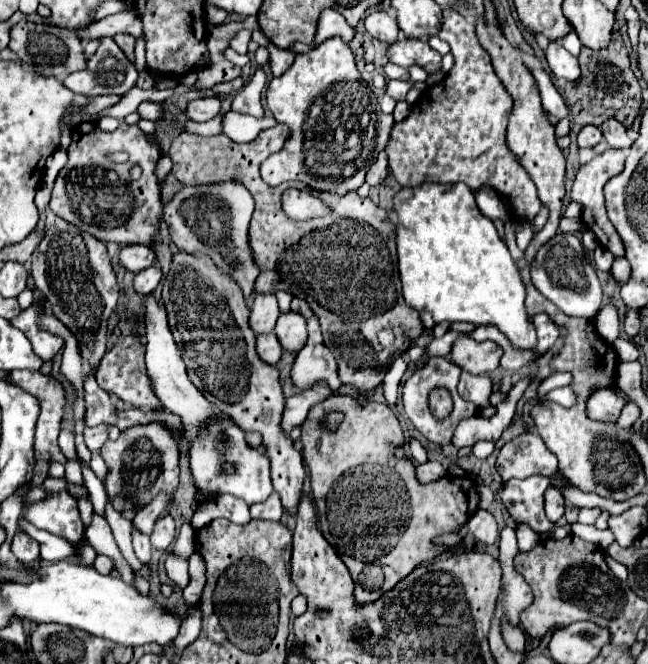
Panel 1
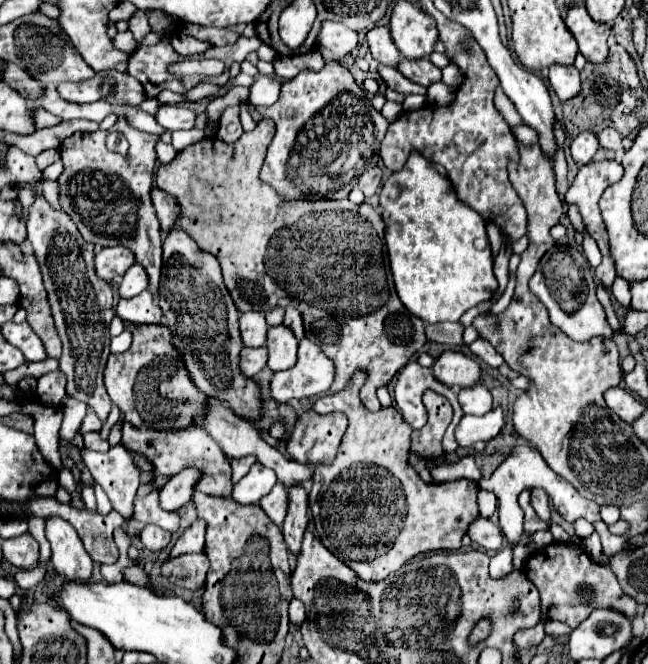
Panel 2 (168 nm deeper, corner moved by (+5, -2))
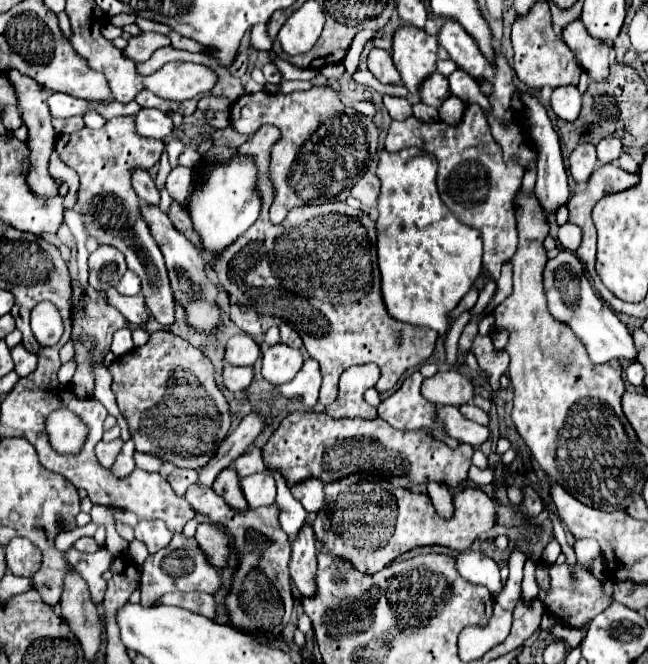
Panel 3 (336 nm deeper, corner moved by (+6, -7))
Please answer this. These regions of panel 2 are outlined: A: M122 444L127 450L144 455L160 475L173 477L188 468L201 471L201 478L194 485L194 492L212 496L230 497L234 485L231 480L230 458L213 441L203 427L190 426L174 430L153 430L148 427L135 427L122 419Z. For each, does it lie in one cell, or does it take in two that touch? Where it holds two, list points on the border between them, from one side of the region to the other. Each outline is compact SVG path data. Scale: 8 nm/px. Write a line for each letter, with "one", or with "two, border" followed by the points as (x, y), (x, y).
A: one

